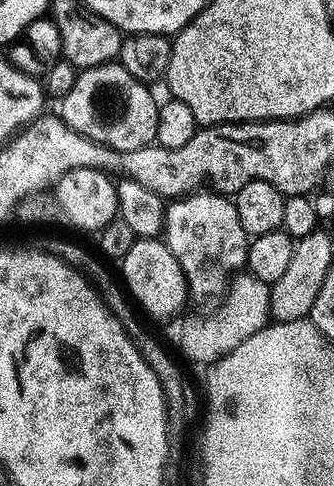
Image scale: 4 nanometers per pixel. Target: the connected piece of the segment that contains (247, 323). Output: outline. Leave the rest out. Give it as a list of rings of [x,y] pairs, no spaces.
[[[249,276],[241,277],[241,281],[233,285],[233,297],[229,297],[229,305],[225,305],[217,317],[209,317],[205,325],[193,325],[193,329],[189,329],[189,337],[185,337],[185,348],[180,352],[186,358],[198,361],[202,367],[208,367],[228,354],[225,349],[235,351],[235,347],[239,347],[237,341],[243,343],[265,328],[269,318],[269,286],[259,279],[249,281]]]

